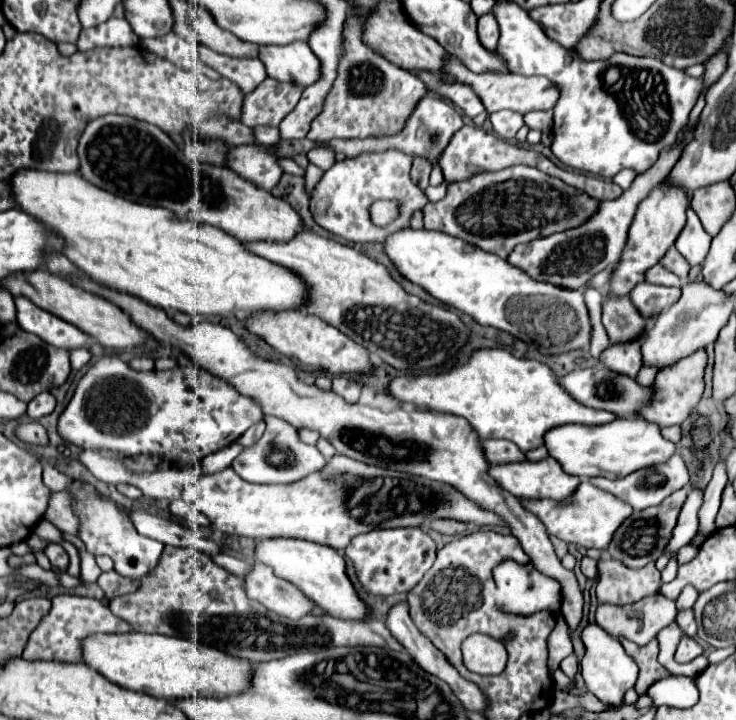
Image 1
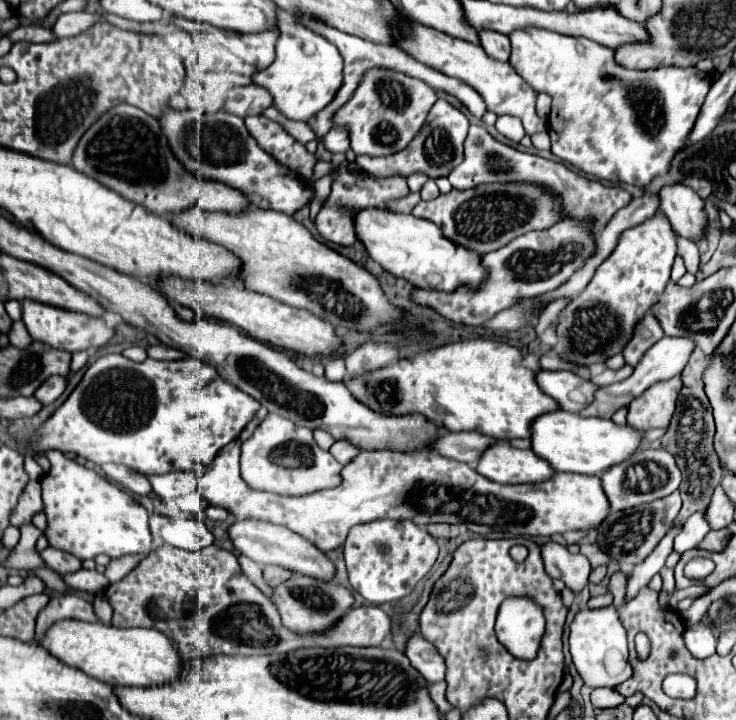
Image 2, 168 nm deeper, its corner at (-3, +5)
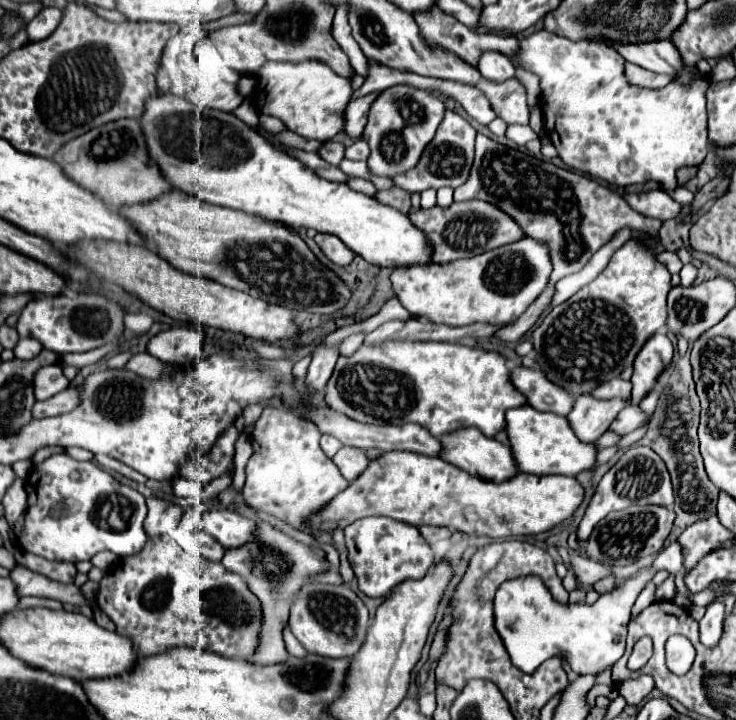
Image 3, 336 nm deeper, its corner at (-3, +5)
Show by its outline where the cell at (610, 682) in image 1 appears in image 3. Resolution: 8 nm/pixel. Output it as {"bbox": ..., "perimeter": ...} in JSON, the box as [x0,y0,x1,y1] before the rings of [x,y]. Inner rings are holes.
{"bbox":[493,568,655,674],"perimeter":[[[643,568],[621,588],[599,596],[595,604],[559,604],[543,580],[535,574],[511,578],[497,590],[493,624],[511,656],[513,666],[525,674],[535,672],[547,658],[553,656],[565,658],[577,674],[599,674],[623,656],[631,606],[653,576],[655,568]]]}

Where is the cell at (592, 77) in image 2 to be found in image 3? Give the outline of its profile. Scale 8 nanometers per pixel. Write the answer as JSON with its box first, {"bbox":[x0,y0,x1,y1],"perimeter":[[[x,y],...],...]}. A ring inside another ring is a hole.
{"bbox":[519,30,709,191],"perimeter":[[[545,30],[521,38],[519,60],[523,60],[525,68],[529,68],[541,78],[539,100],[545,116],[545,132],[557,148],[561,160],[569,168],[581,170],[593,178],[601,178],[617,186],[657,180],[664,188],[673,191],[677,186],[675,172],[681,166],[701,164],[705,160],[709,144],[705,114],[707,80],[703,80],[703,74],[689,88],[681,86],[679,82],[669,82],[661,90],[631,86],[623,74],[625,60],[615,48],[609,48],[607,44],[595,40],[573,42],[569,38],[561,38]]]}

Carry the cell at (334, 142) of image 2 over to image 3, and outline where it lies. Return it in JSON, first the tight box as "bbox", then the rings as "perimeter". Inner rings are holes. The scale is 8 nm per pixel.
{"bbox":[345,92,379,138],"perimeter":[[[371,92],[371,96],[363,96],[361,100],[351,100],[351,104],[347,106],[347,114],[345,114],[345,134],[351,138],[359,138],[365,124],[367,124],[367,112],[371,108],[371,104],[377,100],[379,92]]]}

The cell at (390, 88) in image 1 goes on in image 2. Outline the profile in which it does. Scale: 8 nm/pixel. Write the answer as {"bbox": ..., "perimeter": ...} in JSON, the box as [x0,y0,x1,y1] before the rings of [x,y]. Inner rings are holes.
{"bbox":[335,68,435,156],"perimeter":[[[371,68],[371,72],[363,74],[355,96],[335,112],[335,126],[347,128],[355,154],[387,156],[403,150],[413,140],[435,100],[435,90],[425,82],[389,68]]]}

